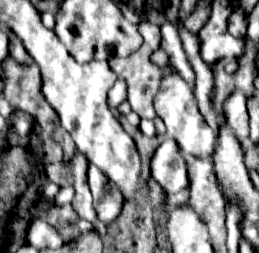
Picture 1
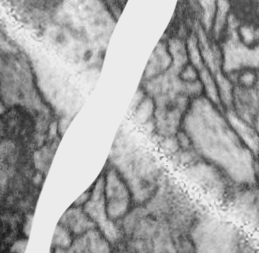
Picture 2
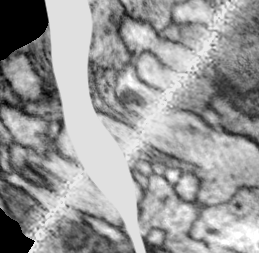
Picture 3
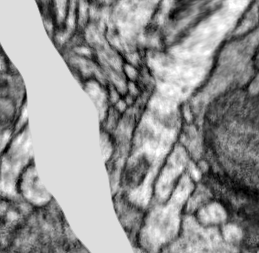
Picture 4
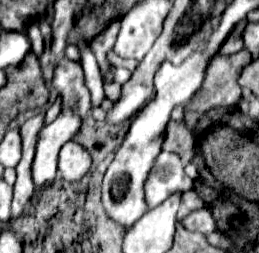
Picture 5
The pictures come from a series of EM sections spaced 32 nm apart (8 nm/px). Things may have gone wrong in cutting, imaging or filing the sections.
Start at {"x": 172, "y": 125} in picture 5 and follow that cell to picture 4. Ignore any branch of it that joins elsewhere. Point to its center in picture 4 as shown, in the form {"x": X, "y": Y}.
{"x": 191, "y": 137}

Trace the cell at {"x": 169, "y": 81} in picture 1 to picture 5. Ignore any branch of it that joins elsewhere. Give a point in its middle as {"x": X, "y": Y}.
{"x": 44, "y": 168}

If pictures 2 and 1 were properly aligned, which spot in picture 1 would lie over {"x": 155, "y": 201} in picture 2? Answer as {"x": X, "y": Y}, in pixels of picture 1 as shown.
{"x": 145, "y": 203}

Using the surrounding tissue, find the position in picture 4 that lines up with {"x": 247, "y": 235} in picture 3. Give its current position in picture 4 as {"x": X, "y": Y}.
{"x": 135, "y": 12}

